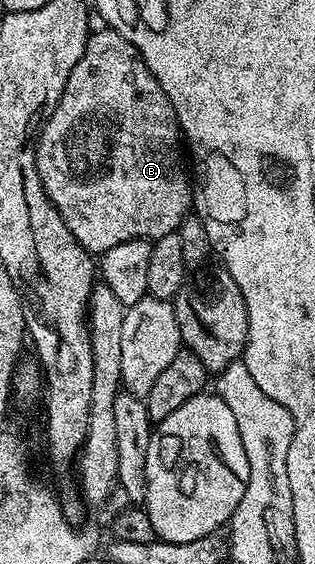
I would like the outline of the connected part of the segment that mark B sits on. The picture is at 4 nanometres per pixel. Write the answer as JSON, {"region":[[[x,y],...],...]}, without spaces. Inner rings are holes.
{"region":[[[108,28],[94,31],[87,39],[81,60],[77,60],[77,68],[73,68],[73,72],[69,72],[69,80],[61,92],[61,100],[57,104],[57,108],[43,123],[43,129],[39,132],[35,147],[37,172],[41,176],[41,184],[49,196],[49,200],[57,208],[61,220],[65,220],[69,232],[73,232],[76,240],[92,256],[104,254],[109,248],[117,248],[117,244],[125,244],[129,240],[138,238],[154,240],[176,233],[193,210],[193,182],[189,177],[188,167],[187,170],[183,167],[183,154],[185,158],[185,150],[181,145],[179,121],[173,112],[173,104],[169,104],[169,96],[165,96],[161,84],[157,84],[153,72],[149,72],[145,60],[137,52],[137,48],[133,48],[133,44],[129,44],[129,40],[125,40],[125,36],[121,36],[116,30]]]}

